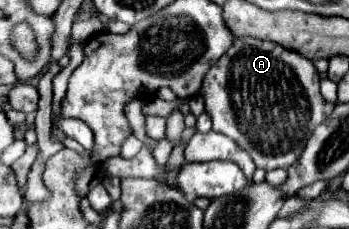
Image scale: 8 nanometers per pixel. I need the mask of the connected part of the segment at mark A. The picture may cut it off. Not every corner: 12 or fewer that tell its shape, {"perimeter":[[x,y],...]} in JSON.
{"perimeter":[[234,38],[204,112],[288,168],[332,106],[306,56]]}

